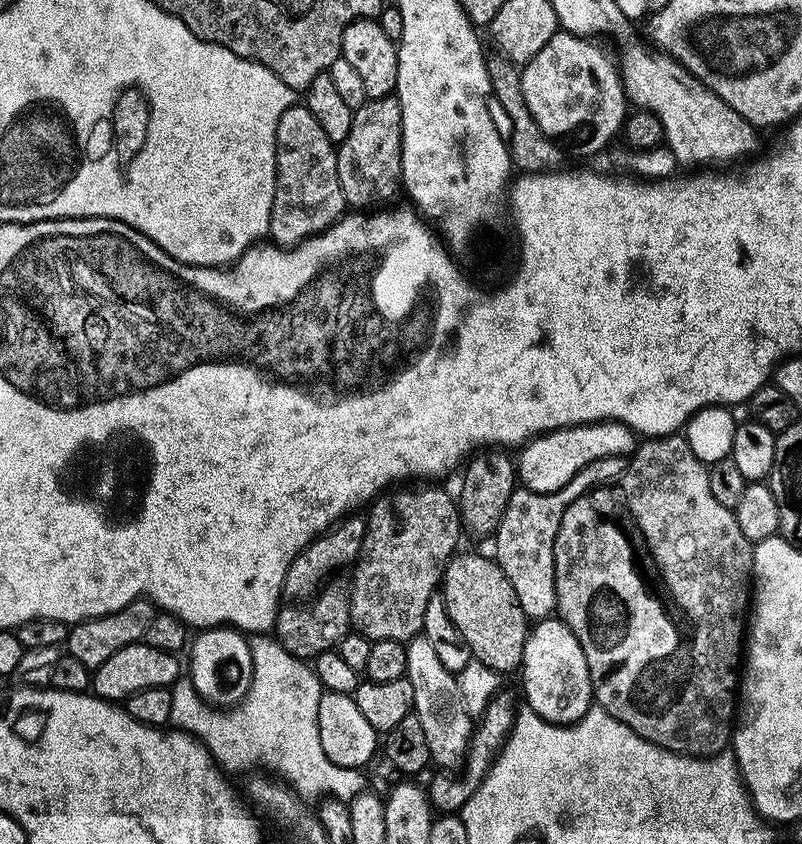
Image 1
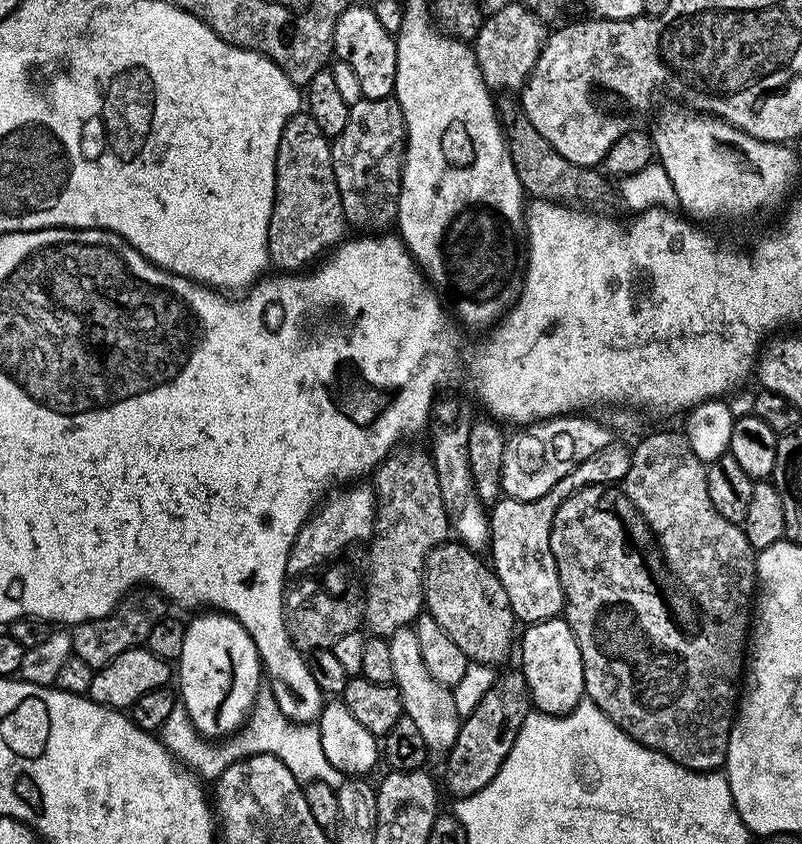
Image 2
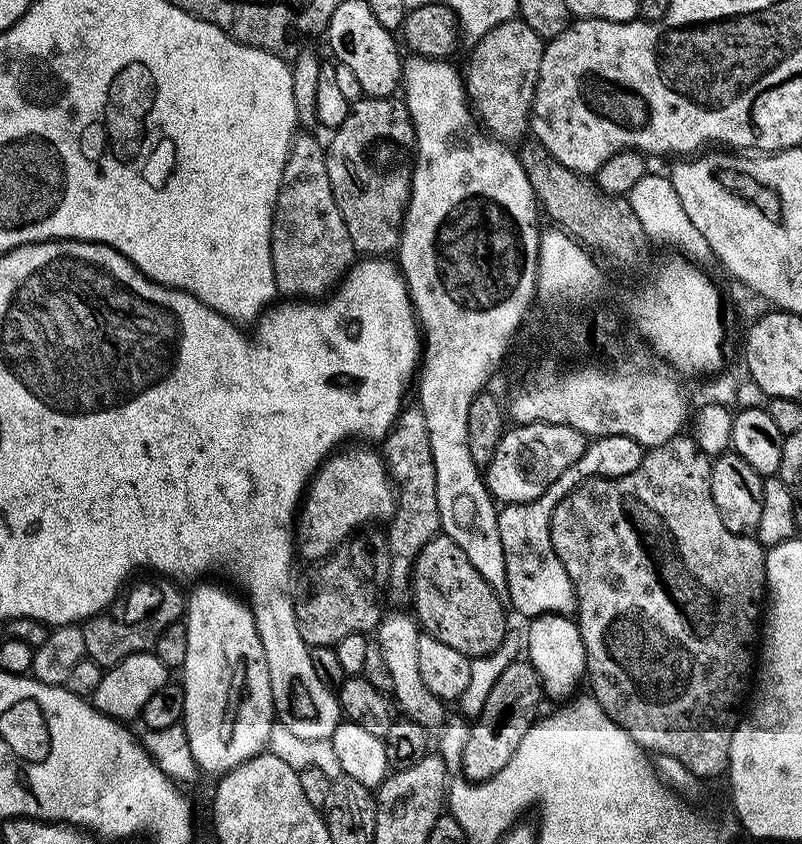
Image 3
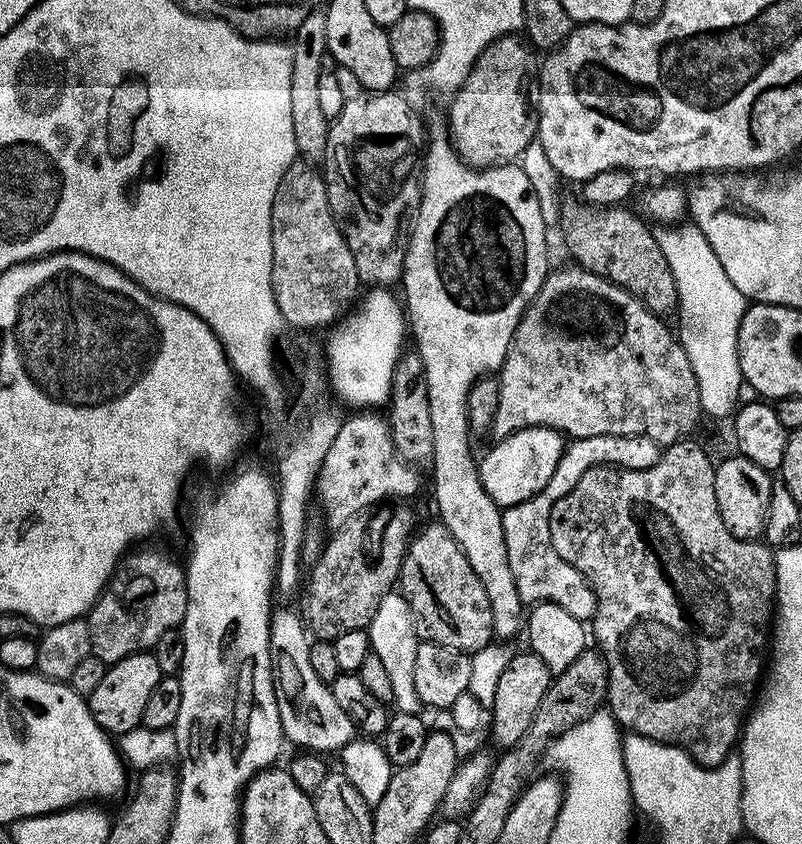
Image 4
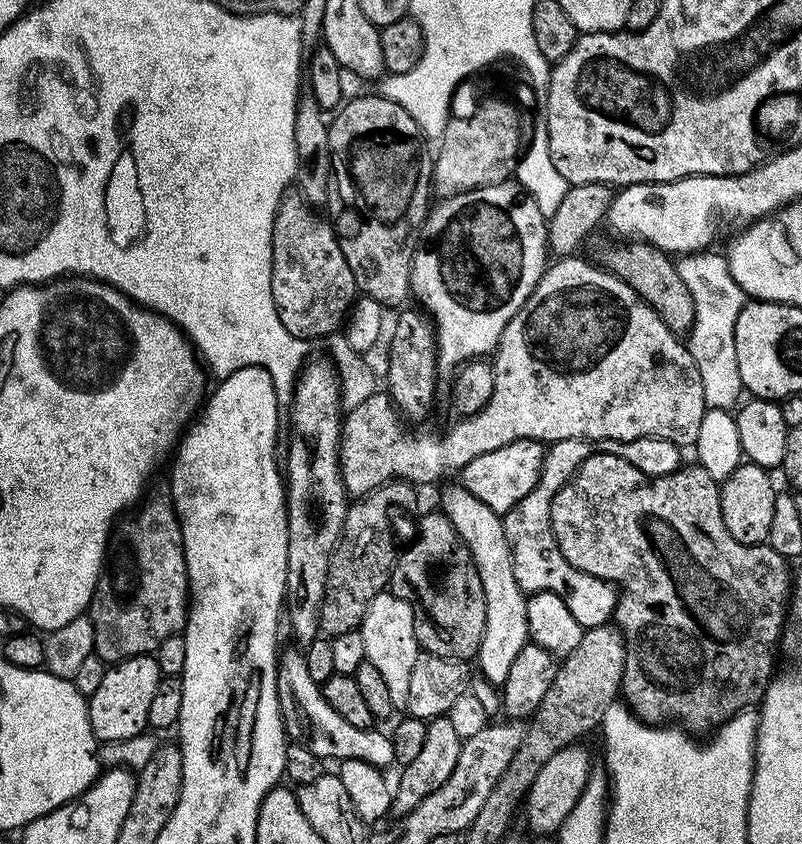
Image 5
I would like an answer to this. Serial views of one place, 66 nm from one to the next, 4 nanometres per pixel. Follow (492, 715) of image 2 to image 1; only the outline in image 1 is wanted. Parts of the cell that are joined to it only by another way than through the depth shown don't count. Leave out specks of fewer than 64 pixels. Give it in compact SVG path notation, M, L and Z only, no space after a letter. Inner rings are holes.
M497 691L496 695L488 701L488 705L484 707L483 712L479 713L478 719L475 721L472 738L468 742L468 755L464 757L462 765L464 776L456 776L460 774L449 774L447 771L440 770L427 783L428 801L431 802L433 809L437 813L459 813L460 807L476 793L480 783L484 781L484 777L492 769L492 764L495 762L502 745L508 741L508 735L512 733L512 727L516 721L518 705L516 705L515 698L504 691Z

